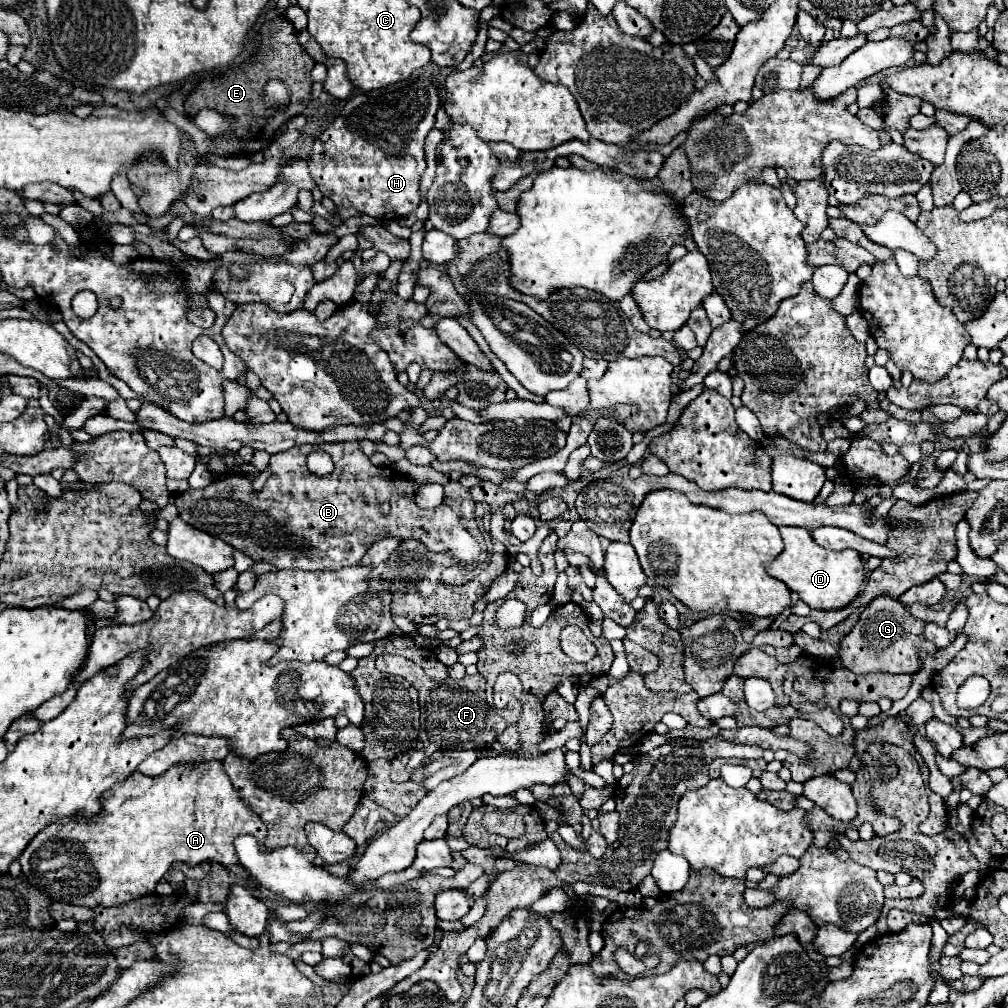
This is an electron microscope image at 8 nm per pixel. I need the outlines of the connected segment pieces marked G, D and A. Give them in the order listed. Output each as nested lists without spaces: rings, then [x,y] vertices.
[[[880,595],[870,601],[860,613],[858,623],[842,639],[838,657],[842,665],[854,673],[918,673],[922,669],[922,655],[934,655],[938,647],[924,637],[924,623],[916,621],[898,599]]]
[[[780,527],[780,535],[784,539],[784,549],[776,559],[764,565],[766,573],[784,581],[786,587],[796,591],[806,605],[812,609],[842,609],[860,593],[862,581],[866,579],[866,569],[860,553],[854,549],[822,549],[810,531],[800,527]]]
[[[218,759],[200,761],[196,765],[174,765],[158,777],[142,775],[134,771],[124,783],[118,783],[106,793],[106,803],[96,817],[62,817],[42,829],[20,855],[22,873],[30,885],[36,885],[48,899],[82,905],[82,907],[112,907],[150,895],[158,881],[166,875],[172,863],[196,867],[202,861],[218,861],[232,869],[244,885],[256,885],[254,879],[244,873],[236,861],[232,839],[240,833],[252,833],[260,841],[266,837],[266,825],[258,813],[254,813],[240,795],[234,791],[224,765]]]

